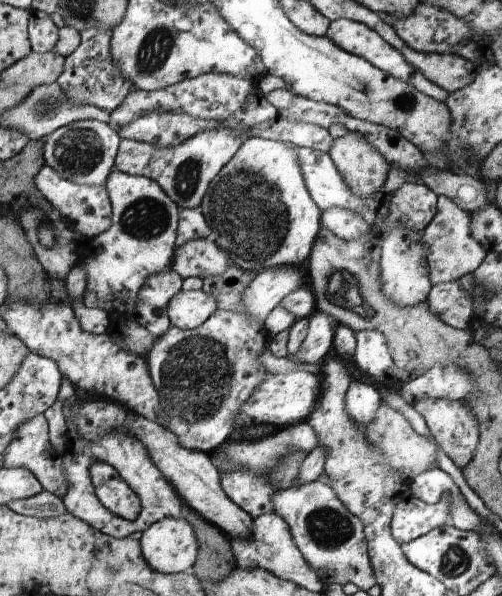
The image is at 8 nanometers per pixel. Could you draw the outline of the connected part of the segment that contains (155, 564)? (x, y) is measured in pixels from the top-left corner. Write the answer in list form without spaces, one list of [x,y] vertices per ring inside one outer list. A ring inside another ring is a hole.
[[[187,517],[165,518],[155,522],[151,527],[142,531],[139,543],[142,549],[142,556],[149,567],[162,574],[189,572],[198,561],[200,545],[197,531],[195,531]]]

